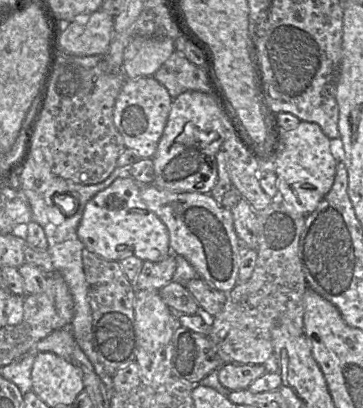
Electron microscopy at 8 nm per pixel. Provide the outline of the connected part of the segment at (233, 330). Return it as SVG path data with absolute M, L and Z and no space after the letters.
M281 198L272 199L272 203L258 213L259 245L256 250L257 261L251 277L244 283L238 283L228 292L224 308L212 317L208 337L217 345L226 364L264 365L273 356L271 329L277 325L293 326L304 329L304 297L307 286L298 258L298 245L304 229L306 216L297 212L293 206Z

